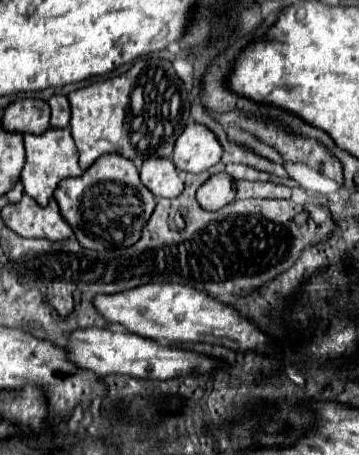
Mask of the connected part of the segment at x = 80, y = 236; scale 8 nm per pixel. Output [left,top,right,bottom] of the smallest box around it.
[54,154,156,250]

